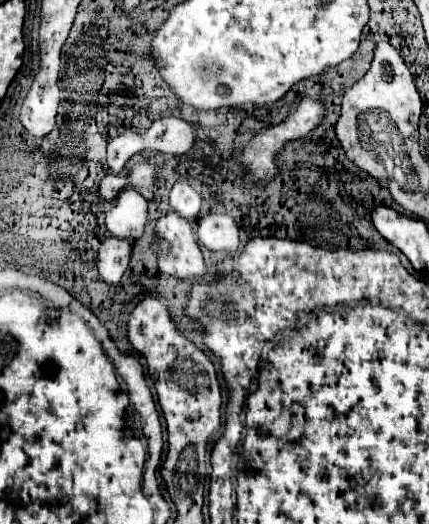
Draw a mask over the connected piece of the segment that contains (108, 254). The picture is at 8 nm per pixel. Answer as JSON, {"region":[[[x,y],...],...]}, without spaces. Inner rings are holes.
{"region":[[[105,238],[101,248],[99,248],[99,256],[97,256],[97,270],[99,270],[99,278],[109,284],[109,286],[119,286],[121,284],[121,276],[127,269],[133,247],[127,240],[121,238]]]}

